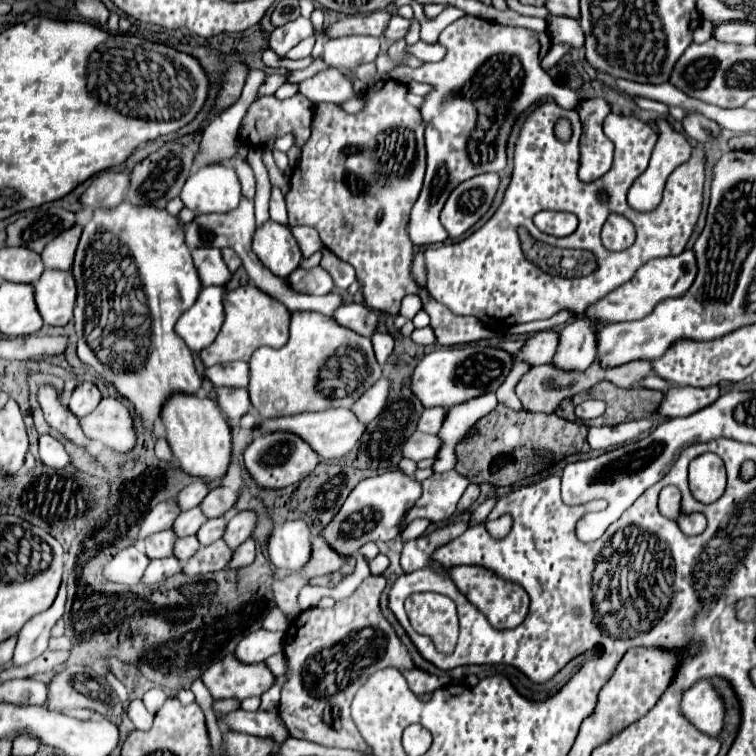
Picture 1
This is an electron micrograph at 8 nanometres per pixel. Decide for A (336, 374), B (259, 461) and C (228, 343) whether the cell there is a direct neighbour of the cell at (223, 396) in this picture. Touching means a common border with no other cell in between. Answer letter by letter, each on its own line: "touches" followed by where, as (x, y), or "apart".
A: touches (249, 397)
B: apart
C: apart

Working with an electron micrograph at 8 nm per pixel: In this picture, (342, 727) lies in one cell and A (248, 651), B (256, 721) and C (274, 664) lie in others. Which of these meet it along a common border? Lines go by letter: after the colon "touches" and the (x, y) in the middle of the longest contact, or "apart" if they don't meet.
A: touches (284, 642)
B: touches (284, 722)
C: touches (285, 662)

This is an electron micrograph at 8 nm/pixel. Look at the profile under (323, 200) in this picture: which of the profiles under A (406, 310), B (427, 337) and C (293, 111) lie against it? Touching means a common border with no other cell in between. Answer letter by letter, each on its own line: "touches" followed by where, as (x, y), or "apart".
A: touches (410, 294)
B: touches (433, 333)
C: touches (310, 126)

